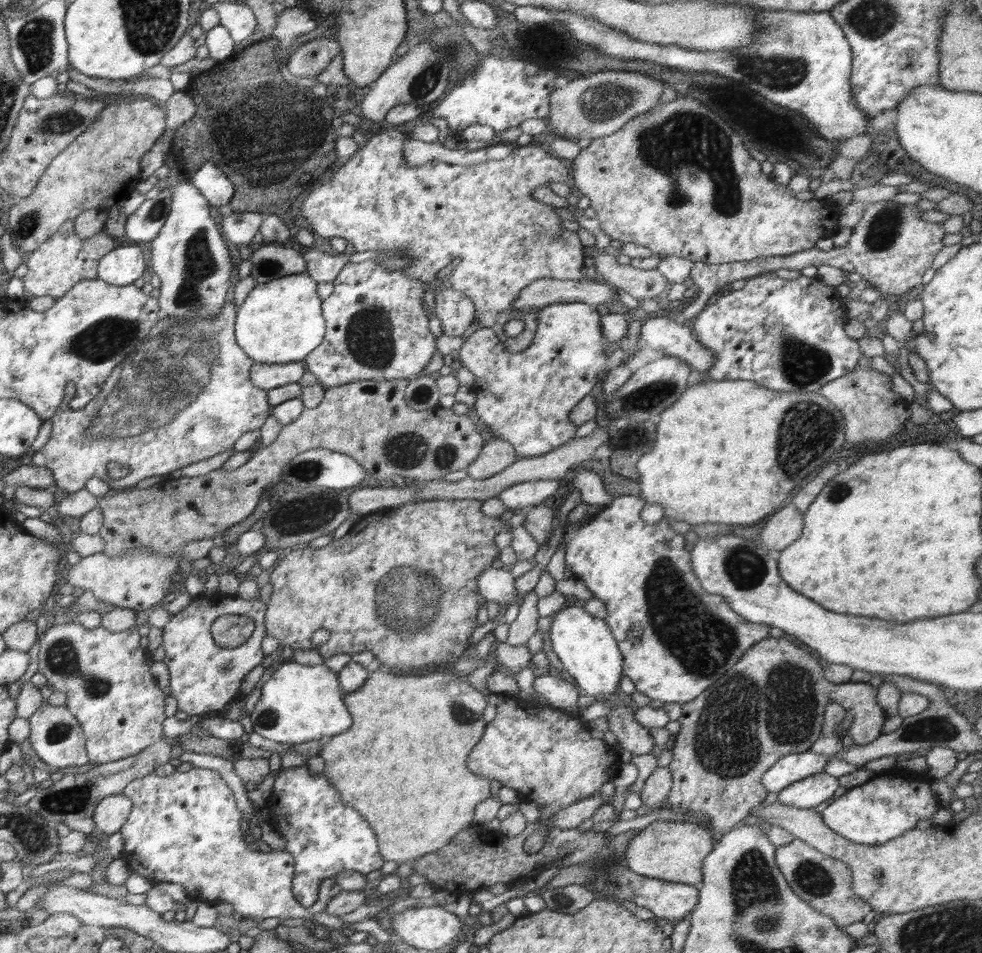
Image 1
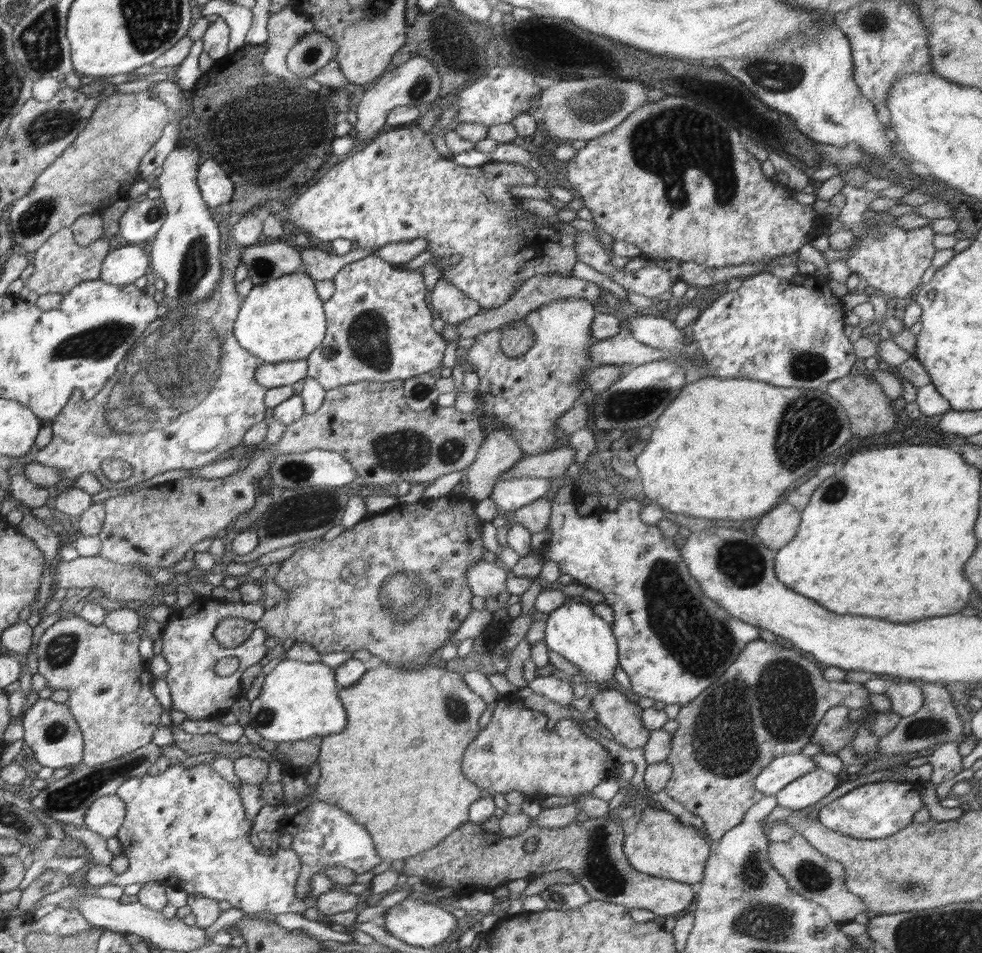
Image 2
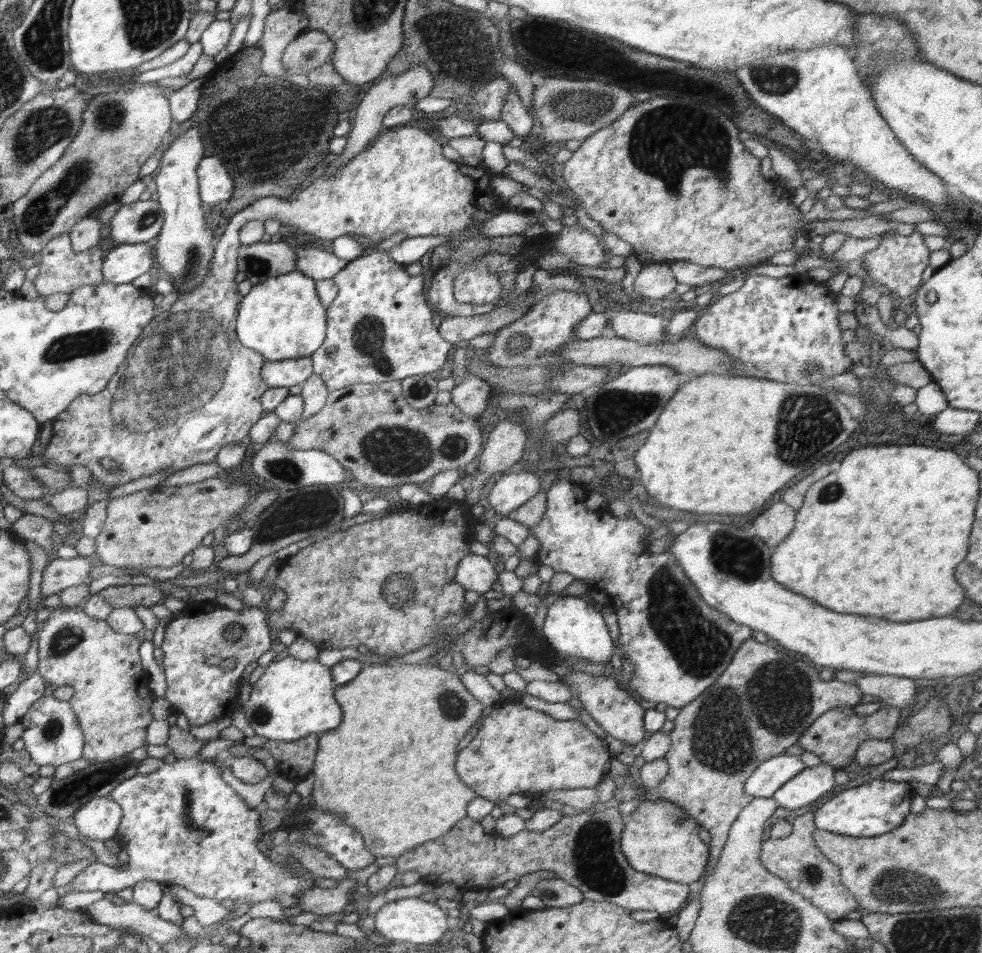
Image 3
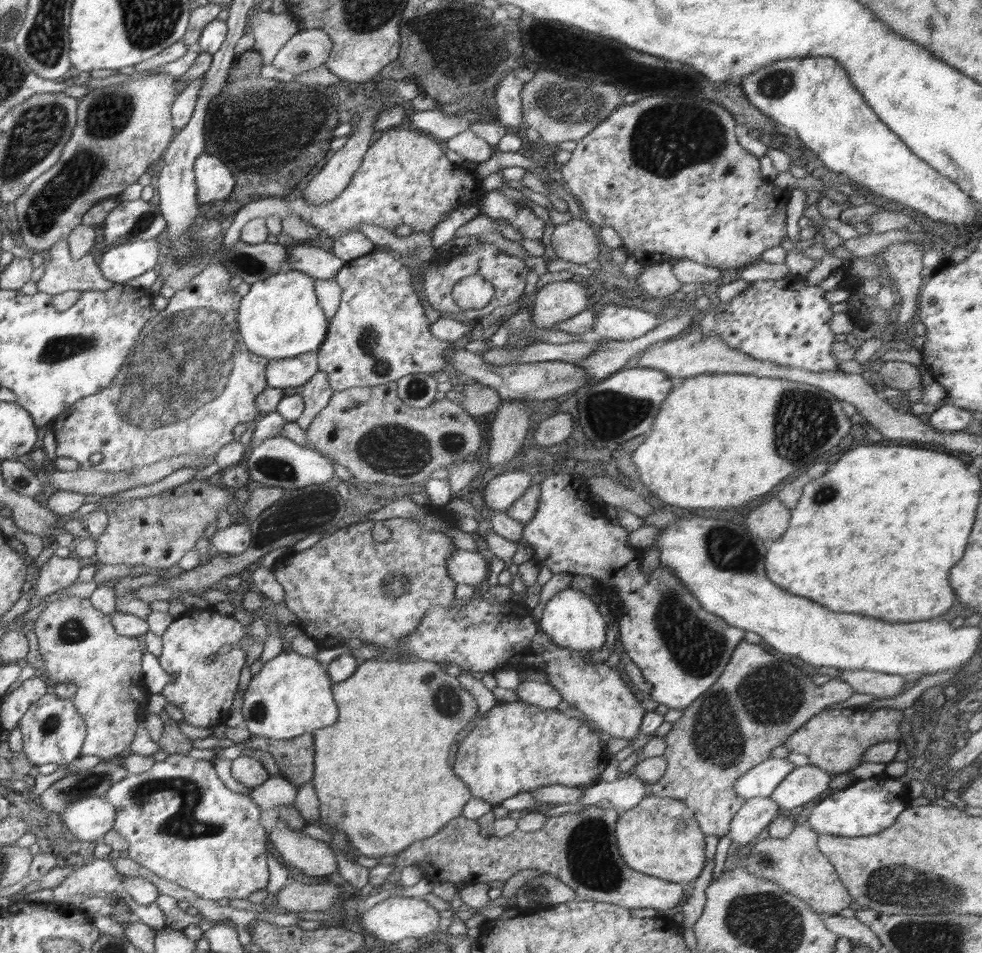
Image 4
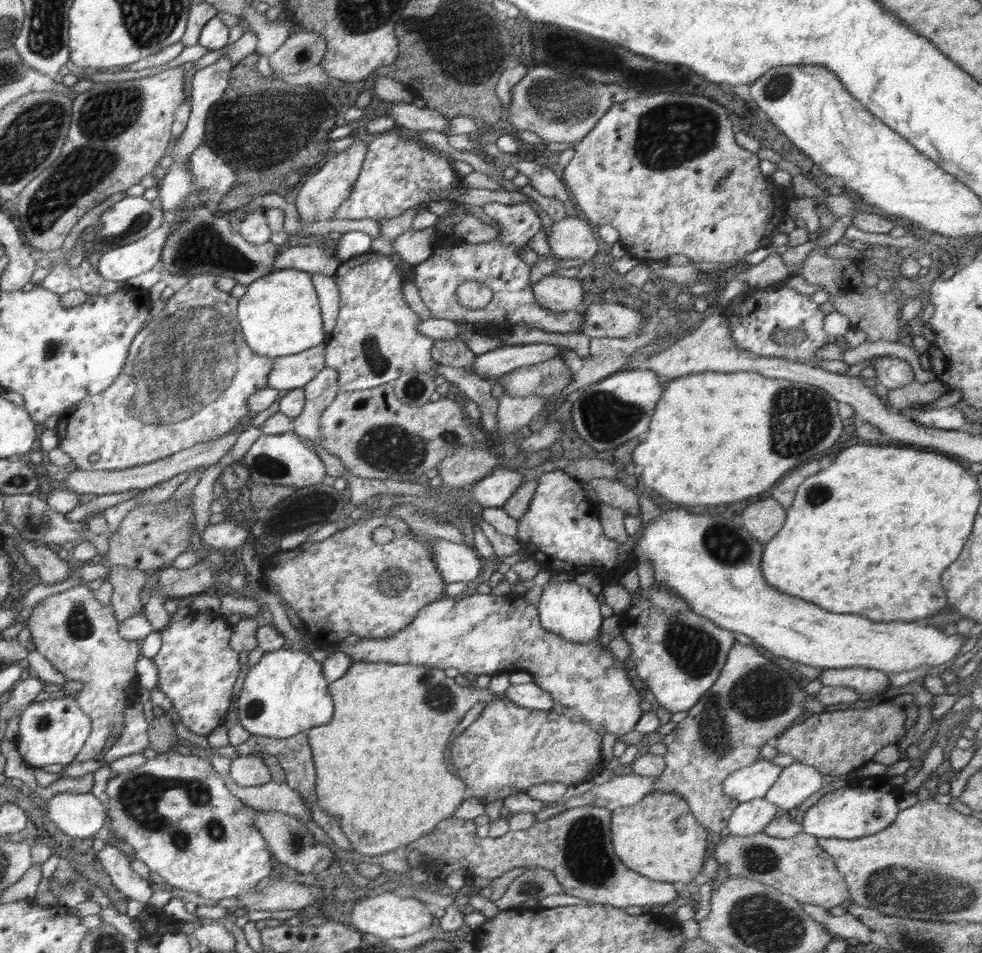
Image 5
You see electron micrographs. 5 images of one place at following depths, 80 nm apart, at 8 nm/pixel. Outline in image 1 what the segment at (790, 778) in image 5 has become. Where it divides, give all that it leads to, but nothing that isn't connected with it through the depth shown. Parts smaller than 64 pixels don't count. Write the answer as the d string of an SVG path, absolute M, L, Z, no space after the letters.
M825 771L813 774L786 786L778 793L778 802L784 805L792 805L796 808L820 809L829 803L836 790L839 788L837 777L828 775Z

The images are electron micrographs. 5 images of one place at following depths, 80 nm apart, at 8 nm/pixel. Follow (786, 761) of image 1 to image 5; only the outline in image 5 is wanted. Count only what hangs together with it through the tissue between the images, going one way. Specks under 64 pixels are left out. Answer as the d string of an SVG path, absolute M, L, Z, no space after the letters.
M761 760L737 770L725 778L724 795L735 799L738 803L763 798L776 784L783 768Z

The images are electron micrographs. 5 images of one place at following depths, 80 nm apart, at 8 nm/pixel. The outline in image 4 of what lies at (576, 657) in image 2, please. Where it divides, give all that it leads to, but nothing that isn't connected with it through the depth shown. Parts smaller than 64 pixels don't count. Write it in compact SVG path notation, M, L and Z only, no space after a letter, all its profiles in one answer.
M571 586L551 596L544 605L540 627L553 642L565 649L583 650L593 654L606 641L606 623L590 595Z

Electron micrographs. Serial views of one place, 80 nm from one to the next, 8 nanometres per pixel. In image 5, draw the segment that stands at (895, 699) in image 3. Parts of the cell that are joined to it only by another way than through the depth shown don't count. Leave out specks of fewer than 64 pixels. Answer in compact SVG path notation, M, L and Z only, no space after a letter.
M864 667L824 669L819 679L823 686L847 686L860 694L878 695L891 688L887 673Z

